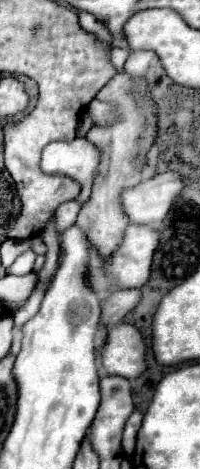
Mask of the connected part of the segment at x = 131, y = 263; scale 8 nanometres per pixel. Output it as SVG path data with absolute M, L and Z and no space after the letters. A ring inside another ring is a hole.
M130 225L126 229L120 249L112 255L112 259L106 267L102 267L102 263L98 259L98 251L92 249L92 255L90 255L90 285L92 285L92 289L96 293L108 293L108 289L112 289L114 285L120 289L142 287L150 279L152 259L158 249L158 243L160 243L160 231L156 231L148 225Z

